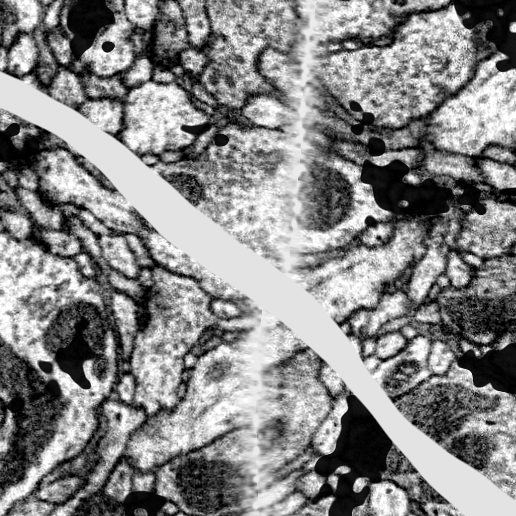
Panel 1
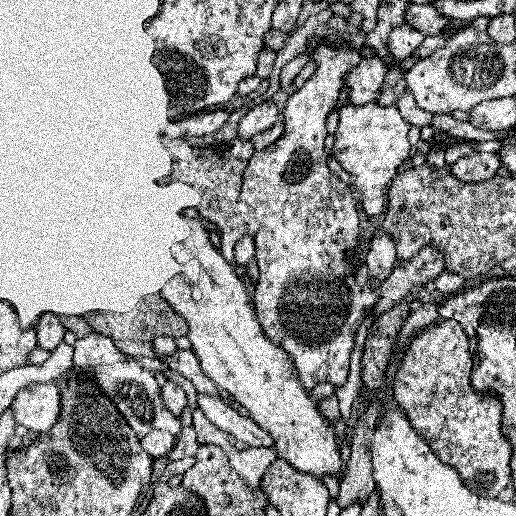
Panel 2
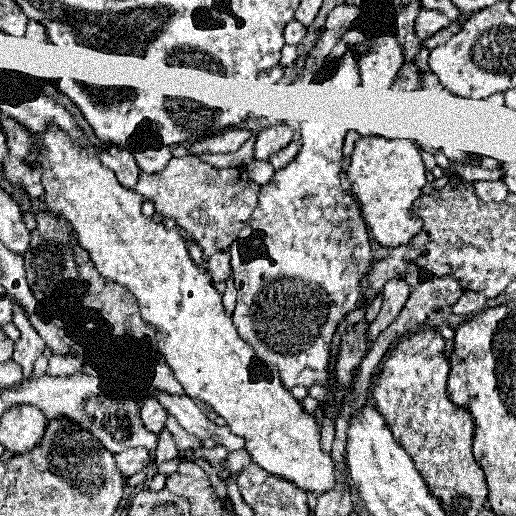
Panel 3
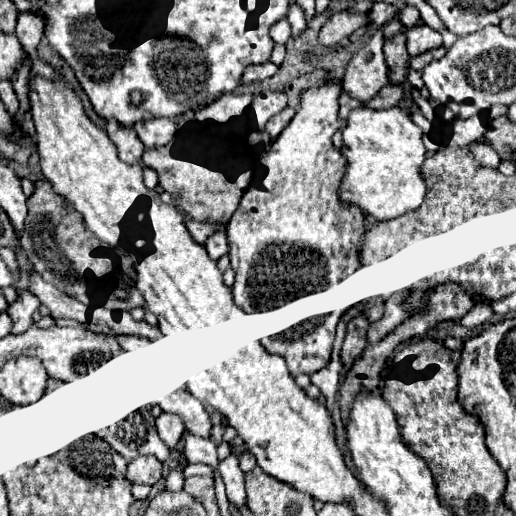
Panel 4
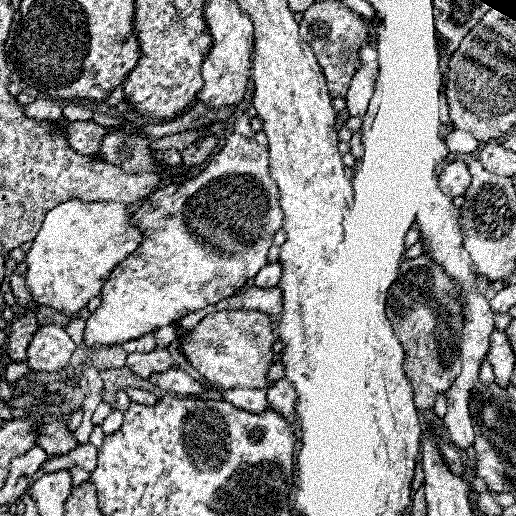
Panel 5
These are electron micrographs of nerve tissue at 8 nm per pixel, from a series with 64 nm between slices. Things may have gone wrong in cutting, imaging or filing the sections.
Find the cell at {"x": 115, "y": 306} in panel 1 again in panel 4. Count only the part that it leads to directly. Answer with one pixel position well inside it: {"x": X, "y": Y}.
{"x": 227, "y": 108}

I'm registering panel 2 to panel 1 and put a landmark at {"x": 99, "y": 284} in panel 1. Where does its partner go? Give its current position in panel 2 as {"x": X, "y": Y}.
{"x": 230, "y": 101}

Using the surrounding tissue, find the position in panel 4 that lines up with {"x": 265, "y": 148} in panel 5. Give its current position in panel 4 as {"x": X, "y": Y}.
{"x": 291, "y": 373}

